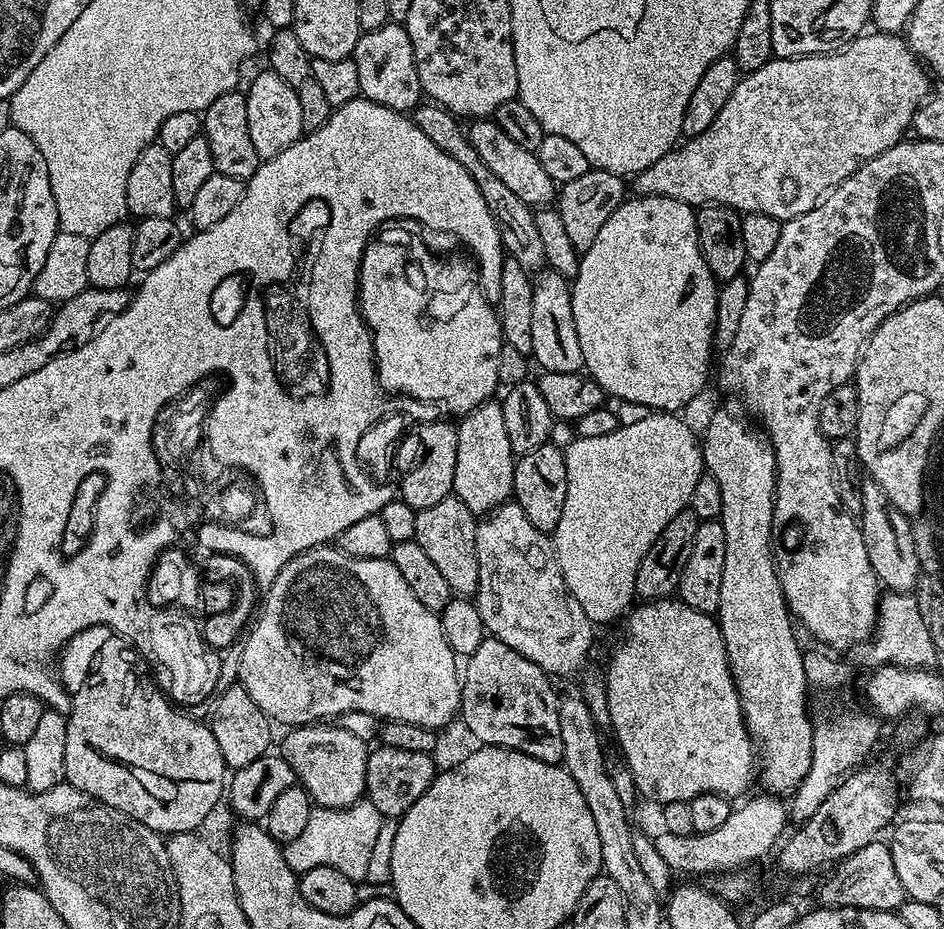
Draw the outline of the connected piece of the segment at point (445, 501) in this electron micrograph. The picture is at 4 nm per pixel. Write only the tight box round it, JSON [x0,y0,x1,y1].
[414,496,478,598]

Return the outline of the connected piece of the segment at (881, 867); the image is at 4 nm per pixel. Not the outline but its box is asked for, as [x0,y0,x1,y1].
[818,838,908,913]

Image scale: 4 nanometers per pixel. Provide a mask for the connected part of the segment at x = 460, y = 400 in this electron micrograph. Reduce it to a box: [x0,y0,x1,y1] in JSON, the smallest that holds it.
[358,226,502,418]

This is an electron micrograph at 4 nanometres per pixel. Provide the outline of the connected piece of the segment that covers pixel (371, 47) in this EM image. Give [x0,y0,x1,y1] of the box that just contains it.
[350,22,422,114]

